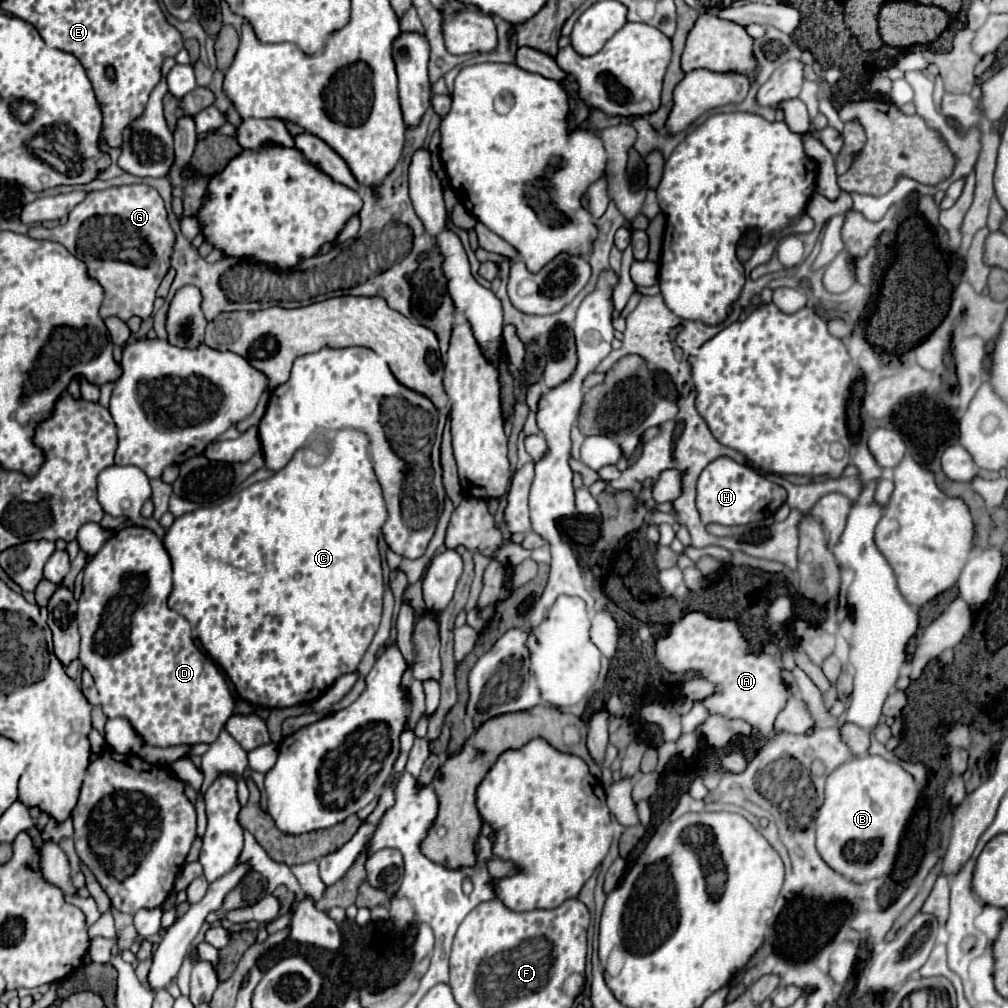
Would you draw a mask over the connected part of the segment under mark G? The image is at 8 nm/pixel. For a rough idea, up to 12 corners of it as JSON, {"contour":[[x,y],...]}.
{"contour":[[156,189],[94,191],[34,225],[104,289],[102,319],[150,319],[176,235]]}

